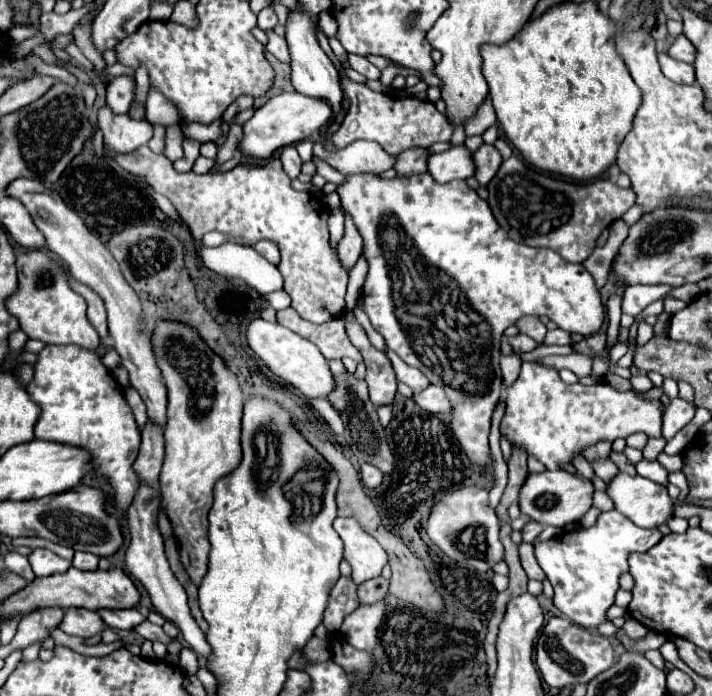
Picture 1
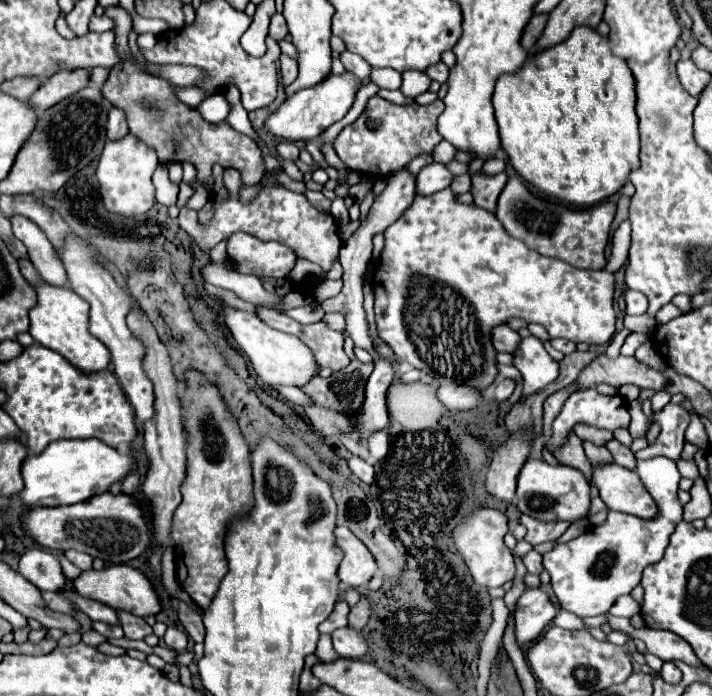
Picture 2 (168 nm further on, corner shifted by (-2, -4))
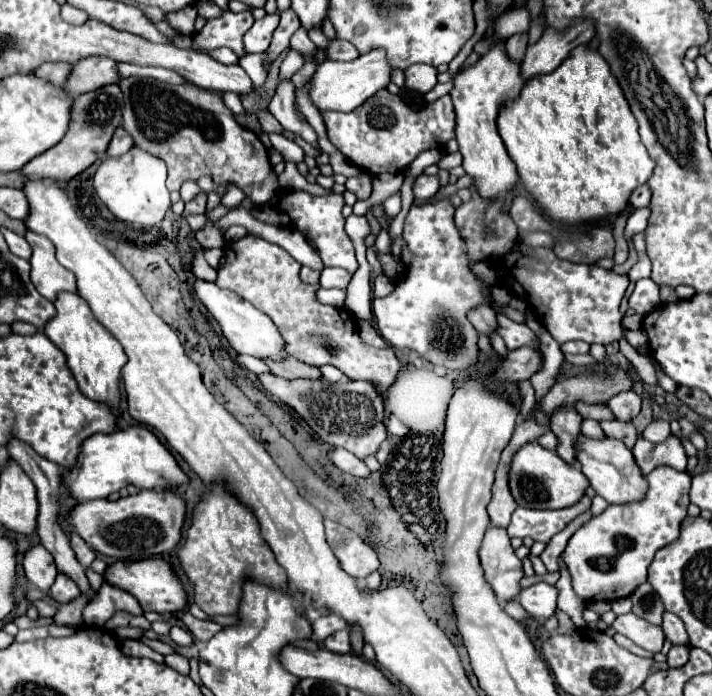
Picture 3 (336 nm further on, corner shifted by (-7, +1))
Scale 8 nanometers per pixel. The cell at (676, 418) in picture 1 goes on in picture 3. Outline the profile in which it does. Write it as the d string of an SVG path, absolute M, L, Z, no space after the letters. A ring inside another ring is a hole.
M669 435L663 443L651 441L637 441L633 447L633 455L637 465L641 467L643 475L653 471L659 465L671 465L679 471L687 469L687 455L683 443L677 435Z

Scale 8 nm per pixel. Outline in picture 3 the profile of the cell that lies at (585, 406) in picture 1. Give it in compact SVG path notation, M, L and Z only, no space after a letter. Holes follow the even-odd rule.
M497 315L499 329L497 333L503 337L507 349L517 349L521 345L533 345L533 337L537 337L525 323L515 323L505 315Z

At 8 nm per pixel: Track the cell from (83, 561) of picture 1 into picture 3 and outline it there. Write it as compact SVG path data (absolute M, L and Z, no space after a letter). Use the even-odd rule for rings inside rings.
M71 535L71 549L75 551L75 557L77 557L77 561L83 565L83 567L89 567L91 565L91 561L95 559L95 551L79 537L79 535Z

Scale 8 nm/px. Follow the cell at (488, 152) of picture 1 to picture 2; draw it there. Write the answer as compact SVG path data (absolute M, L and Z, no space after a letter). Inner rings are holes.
M500 172L496 176L484 176L484 174L474 174L472 176L472 188L470 194L474 196L474 206L480 206L488 212L496 212L496 202L500 192L506 186L506 174Z

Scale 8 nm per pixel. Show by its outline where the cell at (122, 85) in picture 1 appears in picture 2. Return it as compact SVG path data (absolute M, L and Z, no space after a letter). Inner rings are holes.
M110 108L106 130L108 130L108 140L120 140L128 134L128 124L126 124L126 118L124 118L122 110Z

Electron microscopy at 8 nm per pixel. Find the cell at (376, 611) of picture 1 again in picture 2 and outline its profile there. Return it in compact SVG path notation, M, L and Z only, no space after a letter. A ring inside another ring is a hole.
M348 626L332 634L332 644L342 658L362 658L368 652L368 646L362 634L356 630L348 630Z

